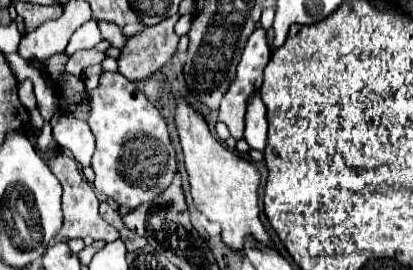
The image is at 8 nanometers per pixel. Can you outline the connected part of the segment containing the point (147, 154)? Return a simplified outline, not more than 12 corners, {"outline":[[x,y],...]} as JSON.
{"outline":[[133,81],[89,91],[95,191],[129,209],[175,177],[159,109]]}

